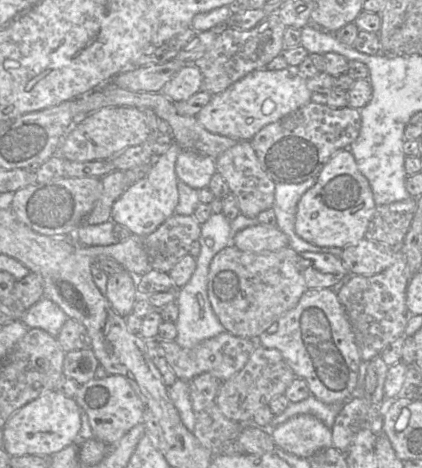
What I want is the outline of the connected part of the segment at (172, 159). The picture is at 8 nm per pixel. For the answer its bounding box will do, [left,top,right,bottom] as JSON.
[111,142,181,238]

